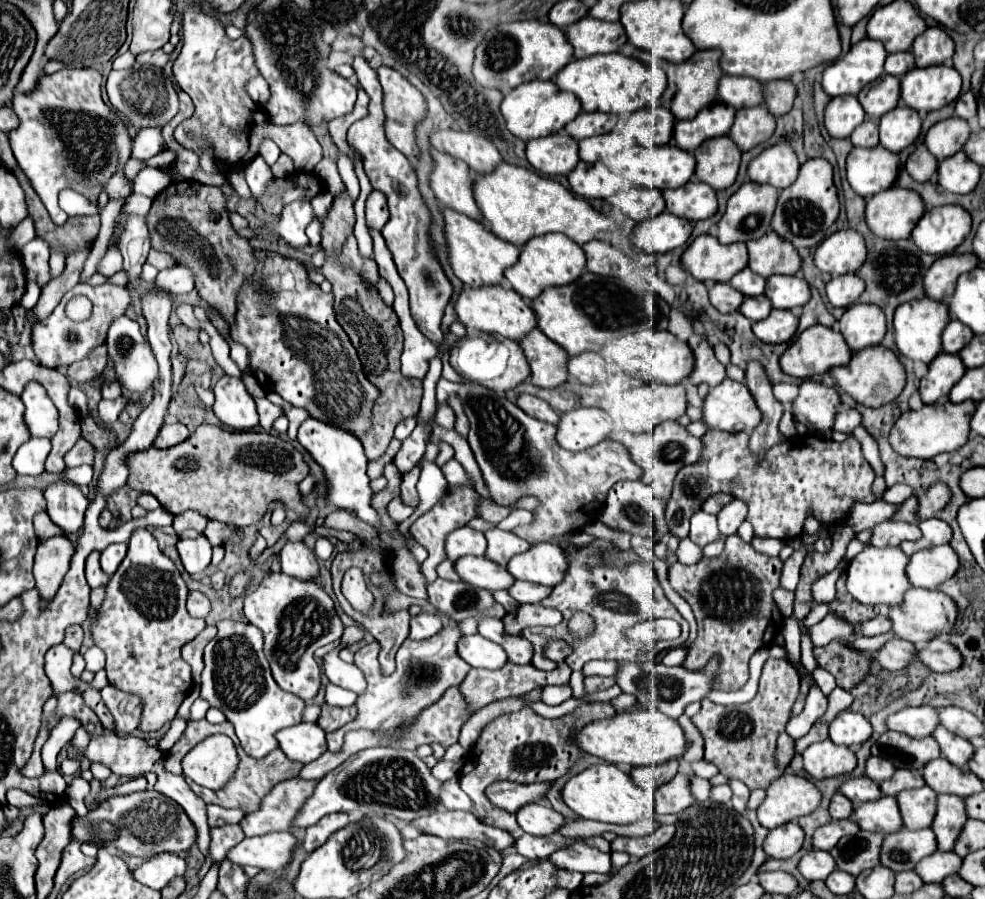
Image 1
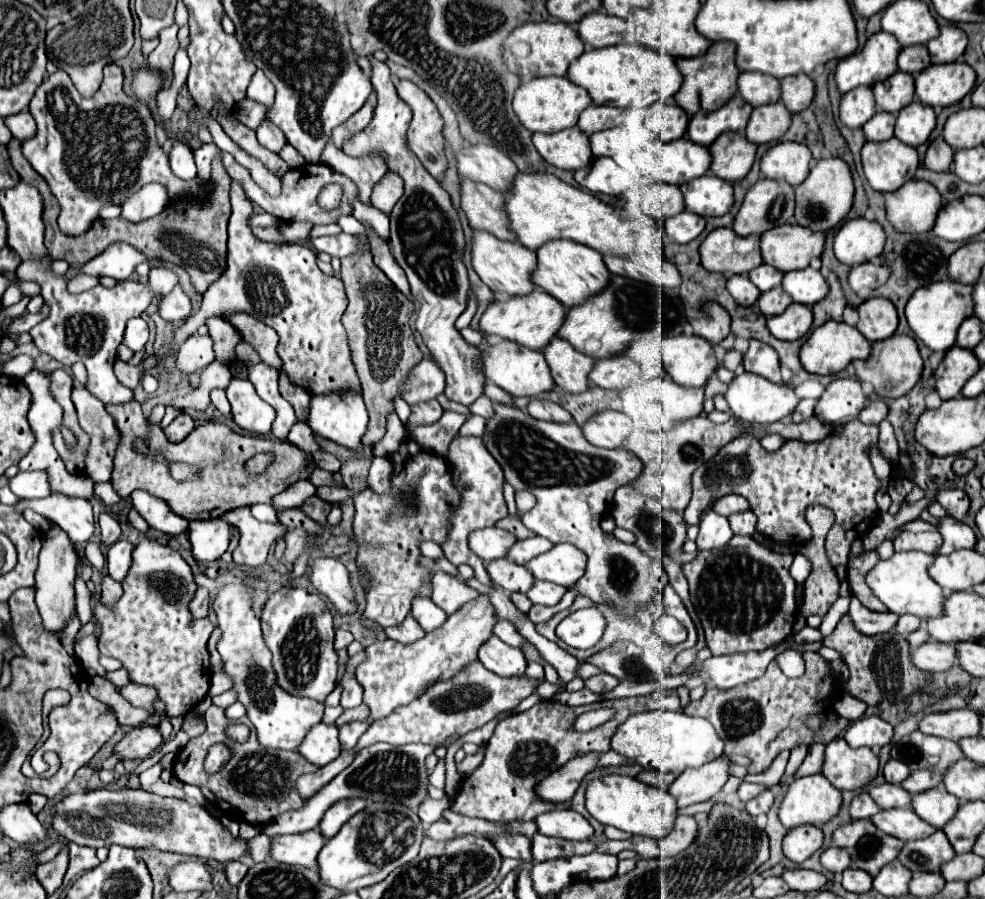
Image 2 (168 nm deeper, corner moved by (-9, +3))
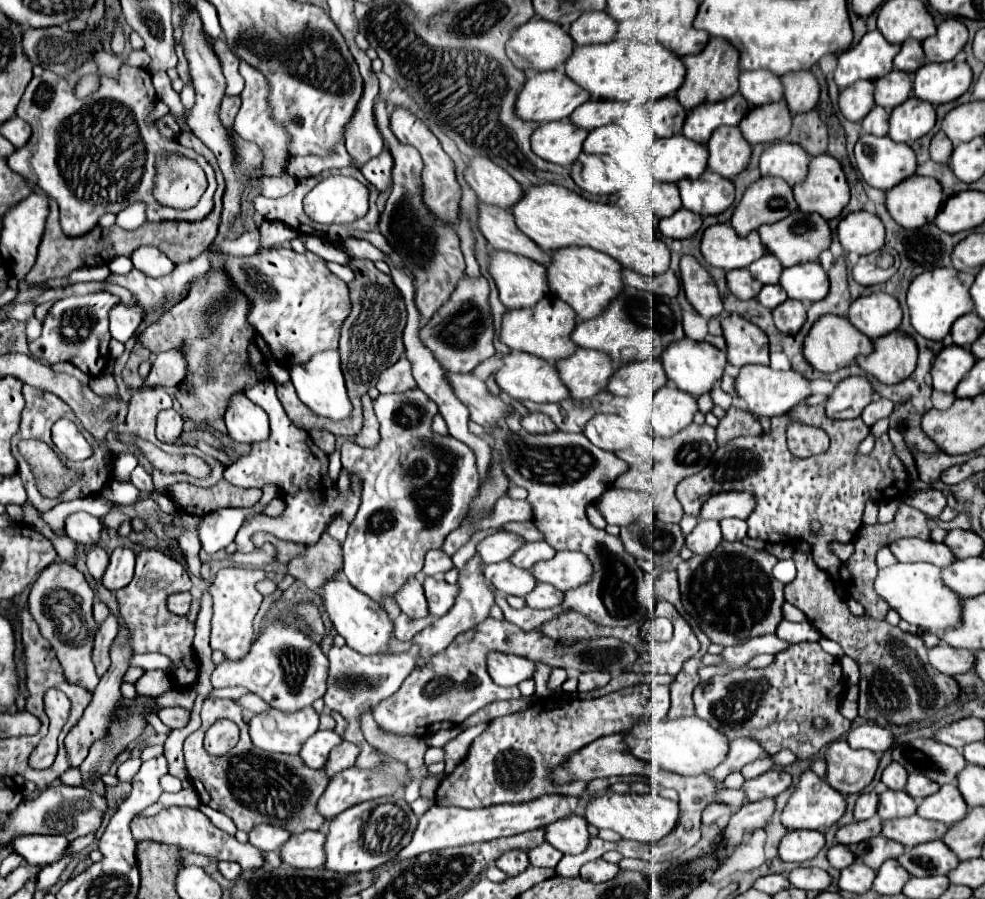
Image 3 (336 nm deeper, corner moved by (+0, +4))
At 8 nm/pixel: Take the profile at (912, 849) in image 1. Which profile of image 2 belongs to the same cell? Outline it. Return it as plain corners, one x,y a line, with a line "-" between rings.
936,831
930,837
906,841
898,855
898,861
912,873
922,873
922,871
938,871
952,857
954,849
948,843
944,831

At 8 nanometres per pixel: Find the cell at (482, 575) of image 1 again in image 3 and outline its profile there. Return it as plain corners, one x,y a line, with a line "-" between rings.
499,562
499,564
489,564
485,566
485,578
487,582
503,592
503,594
513,594
513,596
527,596
537,580
529,570
517,568
513,562

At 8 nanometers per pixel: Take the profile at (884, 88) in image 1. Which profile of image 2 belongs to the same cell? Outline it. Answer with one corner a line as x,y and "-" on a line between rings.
896,71
888,79
876,83
872,91
878,111
898,113
914,101
914,77
904,71

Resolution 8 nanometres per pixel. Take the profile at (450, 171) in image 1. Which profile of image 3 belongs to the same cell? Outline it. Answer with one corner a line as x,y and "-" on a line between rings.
479,204
479,228
491,248
527,256
543,266
551,264
551,254
541,250
529,236
525,236
517,228
511,210

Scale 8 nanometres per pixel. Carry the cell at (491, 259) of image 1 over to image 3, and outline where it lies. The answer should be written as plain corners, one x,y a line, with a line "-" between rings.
489,250
489,272
509,310
531,308
549,294
547,268
525,256

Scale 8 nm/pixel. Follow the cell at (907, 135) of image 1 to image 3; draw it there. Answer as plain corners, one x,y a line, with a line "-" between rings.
911,96
891,112
889,136
895,142
913,144
921,136
925,136
933,126
935,126
935,106
931,102
923,102

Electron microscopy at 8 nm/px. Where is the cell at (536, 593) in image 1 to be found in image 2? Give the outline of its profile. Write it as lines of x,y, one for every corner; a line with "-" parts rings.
534,581
532,589
526,595
532,603
556,605
564,593
566,593
566,587
560,587
556,583
548,583
548,581

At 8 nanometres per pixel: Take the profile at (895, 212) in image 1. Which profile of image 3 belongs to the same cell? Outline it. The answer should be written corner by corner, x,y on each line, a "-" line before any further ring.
911,176
887,192
887,208
903,228
933,222
943,202
943,188
935,178

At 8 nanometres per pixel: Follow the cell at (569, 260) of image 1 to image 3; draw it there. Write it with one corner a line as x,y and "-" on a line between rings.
563,248
551,252
553,262
547,266
547,278
551,294
567,302
579,316
579,320
591,320
599,316
613,298
623,290
623,266
611,256
591,248

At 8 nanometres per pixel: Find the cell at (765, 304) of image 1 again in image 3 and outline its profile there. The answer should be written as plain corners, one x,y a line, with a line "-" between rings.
775,284
775,286
763,286
761,292
759,292
759,296
757,296
757,300
763,306
767,306
767,308
773,310
773,308
777,308
779,304
783,304
787,300
787,294
785,294
785,290
779,284

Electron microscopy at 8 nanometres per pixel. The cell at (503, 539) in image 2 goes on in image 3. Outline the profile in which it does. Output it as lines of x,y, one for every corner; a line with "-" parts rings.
497,532
493,536
487,536
477,546
477,552
481,554
485,564
493,564
493,562
509,560
511,554
515,554
523,544
525,540
513,532

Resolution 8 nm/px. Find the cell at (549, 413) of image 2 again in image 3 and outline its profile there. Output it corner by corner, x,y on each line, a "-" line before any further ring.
529,412
523,420
521,420
521,426
529,432
529,434
551,434
557,430
557,426
545,418
545,414
539,414
539,412

